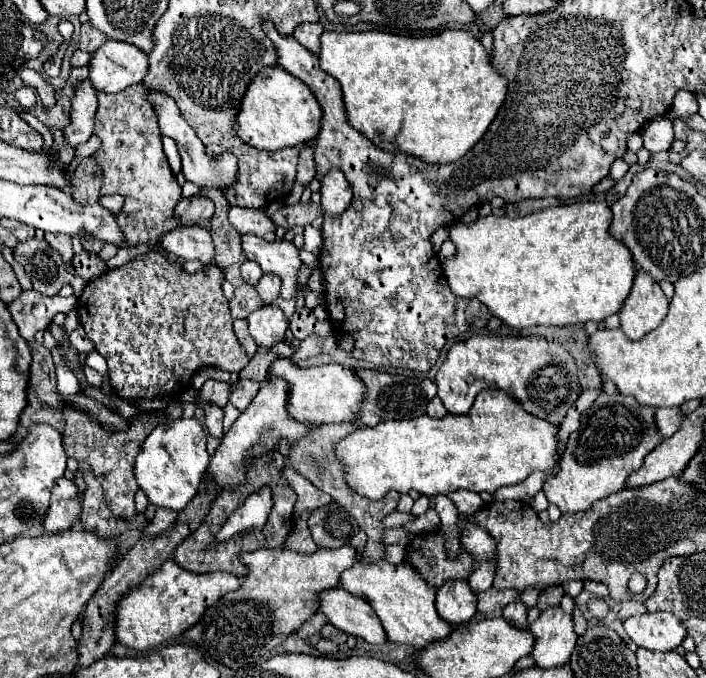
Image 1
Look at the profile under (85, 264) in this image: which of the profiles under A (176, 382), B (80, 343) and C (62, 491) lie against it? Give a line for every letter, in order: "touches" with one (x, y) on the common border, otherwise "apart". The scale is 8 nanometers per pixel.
A: touches (97, 277)
B: apart
C: apart

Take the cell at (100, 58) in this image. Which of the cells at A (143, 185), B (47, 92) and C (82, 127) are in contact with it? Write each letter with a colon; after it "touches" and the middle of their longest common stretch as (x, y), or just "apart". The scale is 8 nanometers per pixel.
A: touches (119, 91)
B: apart
C: touches (92, 83)

